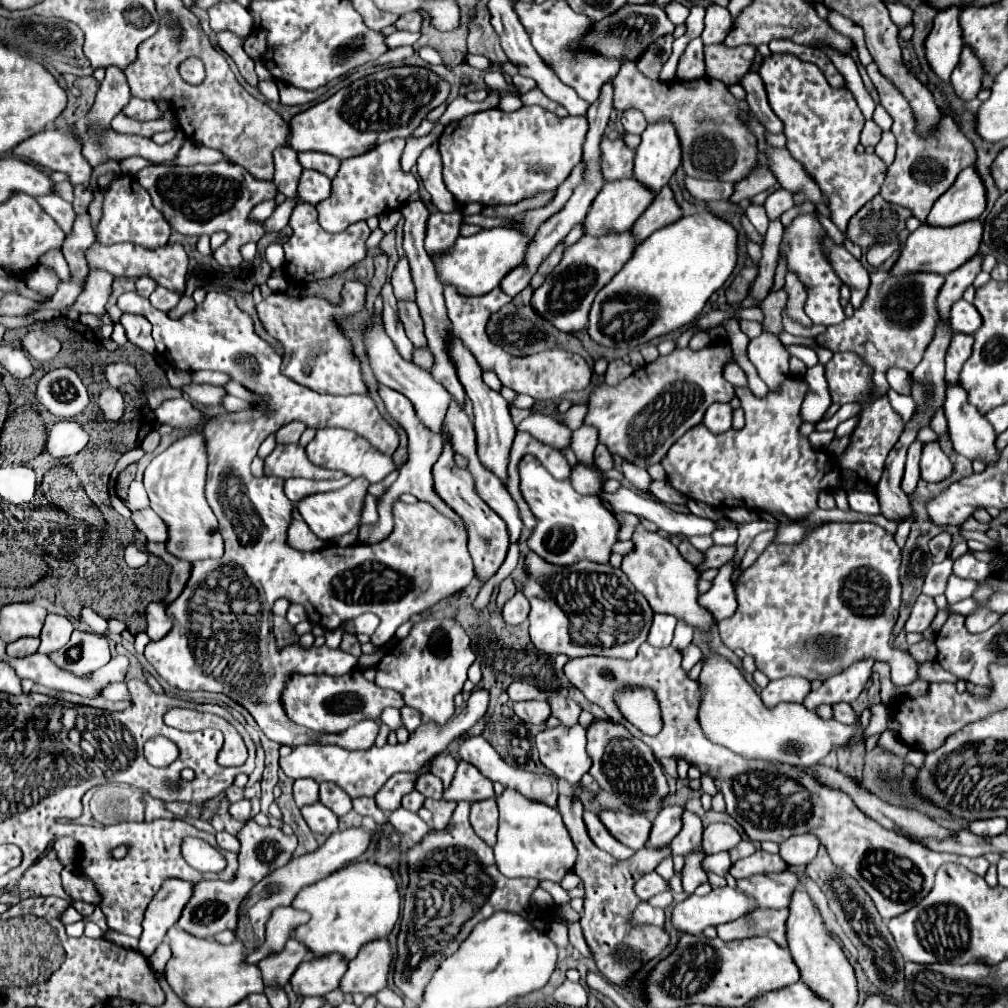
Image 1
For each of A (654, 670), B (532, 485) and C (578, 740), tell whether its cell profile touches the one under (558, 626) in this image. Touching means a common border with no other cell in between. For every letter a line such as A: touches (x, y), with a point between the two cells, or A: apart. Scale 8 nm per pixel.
A: touches (609, 656)
B: touches (565, 565)
C: apart

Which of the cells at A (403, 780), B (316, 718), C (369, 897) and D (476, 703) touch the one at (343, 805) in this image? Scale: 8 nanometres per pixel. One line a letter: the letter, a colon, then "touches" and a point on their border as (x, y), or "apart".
A: apart
B: apart
C: apart
D: touches (338, 785)

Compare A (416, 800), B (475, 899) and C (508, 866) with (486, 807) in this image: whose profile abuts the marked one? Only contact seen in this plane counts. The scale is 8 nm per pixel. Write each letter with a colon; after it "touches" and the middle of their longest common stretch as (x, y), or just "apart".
A: apart
B: touches (475, 831)
C: touches (498, 821)

